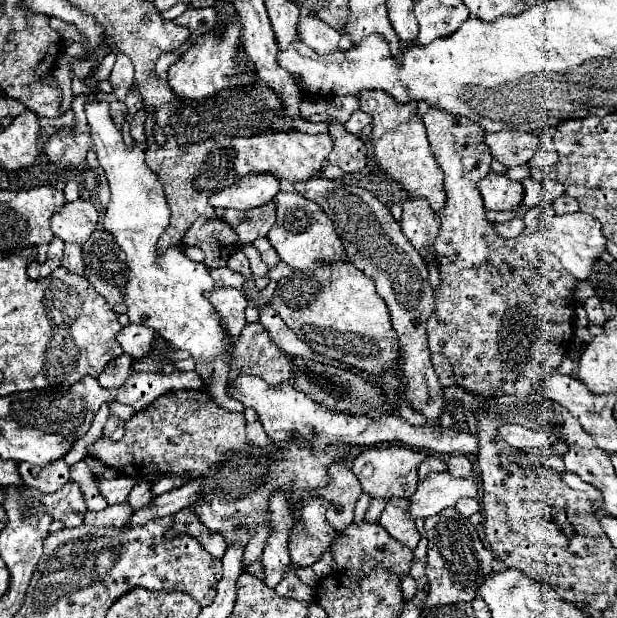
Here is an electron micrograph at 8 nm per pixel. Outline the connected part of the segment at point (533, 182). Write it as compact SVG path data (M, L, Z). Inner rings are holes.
M527 177L527 179L523 181L523 187L525 187L523 205L525 205L527 209L539 205L541 199L543 199L543 187L541 187L541 183L539 183L537 179L533 179L533 177Z

